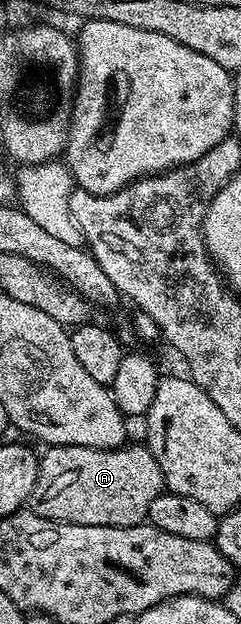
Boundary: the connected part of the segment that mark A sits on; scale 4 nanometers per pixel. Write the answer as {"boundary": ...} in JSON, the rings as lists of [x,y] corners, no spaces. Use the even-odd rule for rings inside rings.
{"boundary":[[[125,444],[119,450],[48,446],[45,451],[45,454],[39,455],[40,467],[30,499],[30,509],[43,518],[83,526],[139,526],[147,519],[150,504],[154,504],[154,500],[165,493],[164,474],[147,445]]]}

